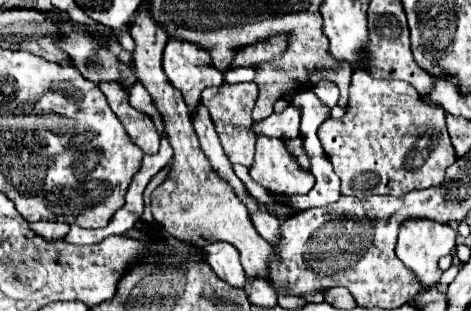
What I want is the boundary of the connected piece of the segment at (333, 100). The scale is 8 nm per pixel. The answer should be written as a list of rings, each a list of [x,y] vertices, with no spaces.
[[[322,79],[322,81],[314,87],[314,93],[316,93],[318,99],[320,99],[322,103],[326,103],[328,107],[334,107],[334,105],[338,103],[338,97],[340,97],[336,83],[326,81],[326,79]]]

